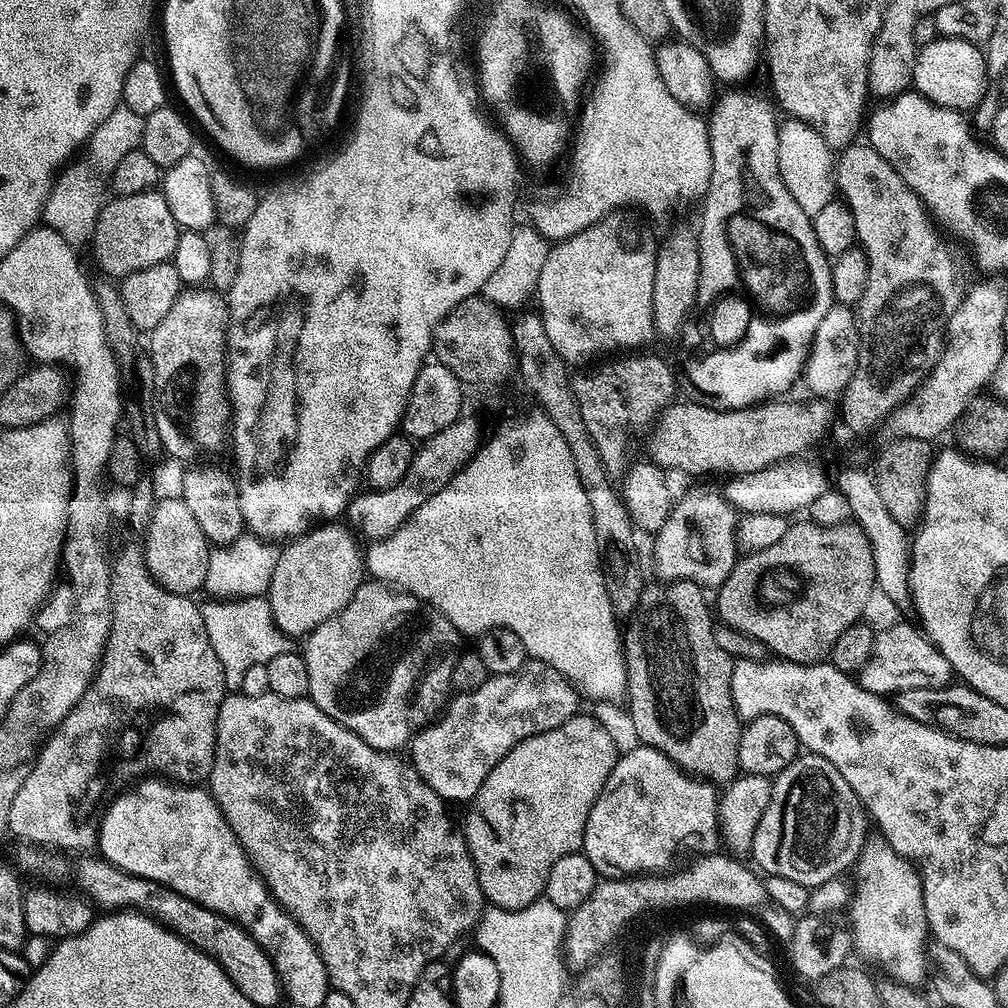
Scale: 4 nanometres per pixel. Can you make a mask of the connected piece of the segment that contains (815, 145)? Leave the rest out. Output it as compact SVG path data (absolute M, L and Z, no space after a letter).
M785 119L779 125L780 133L778 142L780 143L780 173L782 182L786 182L786 190L794 194L794 202L802 206L802 210L807 216L814 217L826 202L830 202L837 195L836 178L834 175L834 152L826 146L822 134L806 122Z

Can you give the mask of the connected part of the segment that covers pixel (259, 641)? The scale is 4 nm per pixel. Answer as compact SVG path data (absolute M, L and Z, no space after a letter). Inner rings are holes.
M263 595L245 596L243 598L212 598L201 607L202 622L206 622L206 634L210 634L210 646L214 646L214 654L218 654L218 662L222 662L224 687L228 690L239 690L242 677L250 666L268 664L283 652L291 652L294 648L293 637L288 636L274 622L274 614L270 610L270 602Z

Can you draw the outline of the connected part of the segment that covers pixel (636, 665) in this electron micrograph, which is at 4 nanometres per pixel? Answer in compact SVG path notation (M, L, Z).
M669 580L667 582L649 583L644 592L640 595L640 601L636 607L634 615L631 617L628 632L623 633L622 647L624 650L624 664L628 668L628 687L626 689L626 709L632 715L634 727L637 730L637 738L641 745L658 750L666 754L677 766L693 778L703 778L716 786L727 786L734 780L740 772L738 762L738 746L740 745L740 734L742 731L742 721L740 715L736 713L736 707L732 701L732 666L733 657L729 656L722 646L718 646L716 641L716 628L712 624L713 613L710 611L710 600L706 597L705 589L699 584L689 580Z

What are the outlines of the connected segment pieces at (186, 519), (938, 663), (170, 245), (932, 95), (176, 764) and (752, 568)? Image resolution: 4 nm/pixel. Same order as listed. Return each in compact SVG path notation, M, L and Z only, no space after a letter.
M182 498L175 499L155 501L146 520L148 537L142 540L144 561L152 577L163 588L179 596L191 597L196 594L192 592L200 592L204 587L213 549L206 534L202 534L202 526L198 526L190 506L186 506Z
M892 624L876 632L872 656L858 672L858 683L866 690L888 698L891 692L908 692L911 688L944 688L948 679L953 679L950 662L946 662L935 644L912 624Z
M153 190L109 199L97 216L90 245L96 251L97 266L108 275L105 277L123 278L134 274L134 270L146 270L146 266L171 261L181 231L181 228L174 222L174 214L170 214L170 206L166 206L163 191Z
M937 38L916 53L915 87L926 99L935 100L938 104L952 106L978 103L988 88L988 76L990 69L985 53L977 45L965 40Z
M192 686L182 692L176 702L178 714L166 722L162 722L152 740L148 750L150 770L144 770L144 778L155 774L160 778L185 786L196 786L207 781L214 766L214 750L216 749L216 723L218 722L218 702L210 702L208 694L202 694L200 688L192 690Z
M805 522L805 524L796 524L793 523L791 527L789 527L788 533L779 540L778 542L774 542L774 546L770 546L769 548L763 548L762 550L758 550L757 552L749 552L747 554L741 555L739 559L737 559L736 565L734 566L734 570L730 574L730 578L726 578L726 582L724 585L718 589L714 596L714 608L718 613L720 611L720 616L725 625L730 628L734 628L739 632L743 633L744 636L753 636L755 640L758 642L762 642L764 644L765 649L769 653L775 654L781 660L789 660L790 662L794 662L795 664L818 664L824 661L827 661L829 657L832 655L832 647L834 646L834 642L838 642L838 638L842 638L842 630L846 630L850 625L857 623L861 619L860 616L864 611L868 608L868 599L871 598L872 592L874 596L874 589L876 588L876 571L874 570L874 554L872 553L872 547L870 546L870 542L866 538L866 534L864 533L864 529L860 527L859 524L855 522L849 522L847 524L834 524L832 526L824 526L822 524L813 524L811 522Z

